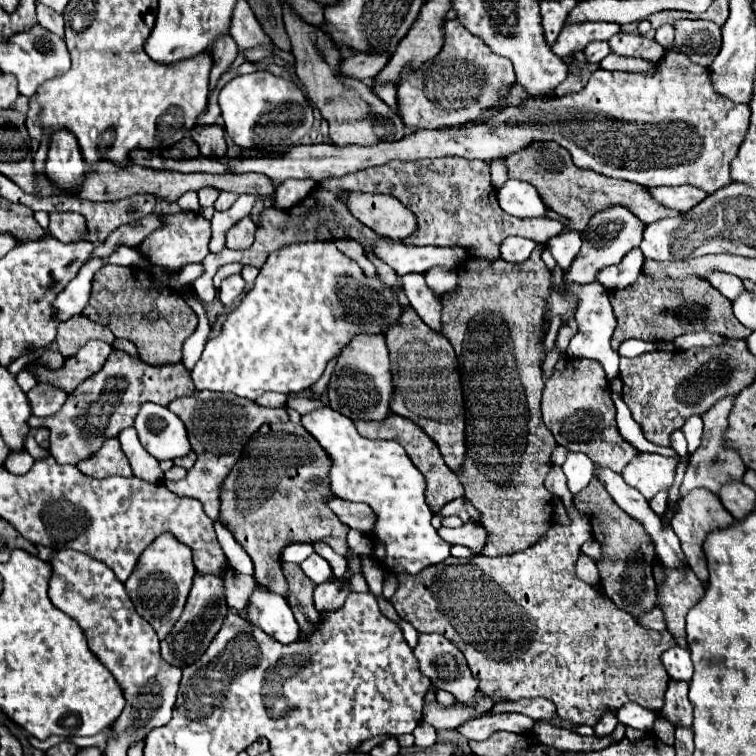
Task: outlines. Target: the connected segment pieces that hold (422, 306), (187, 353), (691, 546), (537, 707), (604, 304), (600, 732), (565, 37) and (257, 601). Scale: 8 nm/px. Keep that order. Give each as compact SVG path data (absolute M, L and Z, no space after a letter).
M406 274L402 276L402 288L410 302L410 306L416 310L416 314L434 330L440 330L440 310L442 302L440 298L428 288L424 274Z
M186 285L182 288L186 303L194 310L199 320L196 332L194 332L190 338L186 338L186 342L184 342L184 346L182 346L182 363L186 366L186 370L189 371L192 370L192 366L196 364L196 360L200 358L200 354L202 354L202 350L204 350L204 344L206 344L206 340L210 338L211 333L206 311L200 302L194 300L191 294L192 289L191 285Z
M696 488L692 490L684 500L678 502L678 508L674 512L674 518L672 518L672 530L676 532L676 536L680 538L680 544L682 544L682 550L684 550L684 556L688 560L688 566L694 570L694 574L706 582L708 580L708 568L706 568L706 558L704 558L704 552L702 552L702 544L704 544L704 538L710 530L714 528L724 528L728 524L734 522L734 516L722 506L720 498L706 490L706 488Z
M518 700L518 702L498 702L492 712L520 712L530 716L534 722L552 722L558 714L550 700Z
M571 282L568 290L577 296L579 304L574 315L576 324L578 324L578 332L574 334L570 346L566 350L569 359L586 358L590 360L598 360L600 364L604 364L606 376L608 380L616 378L619 375L619 354L611 347L611 338L614 328L616 328L616 318L614 312L610 308L608 302L608 290L602 288L602 284L592 282L592 284L579 285Z
M606 714L606 716L602 716L602 720L594 726L594 732L596 732L596 736L606 736L606 734L610 734L610 732L614 730L614 726L616 726L616 716L614 716L614 714Z
M586 22L572 24L562 28L558 40L552 46L552 52L560 58L572 58L576 52L582 52L594 40L610 40L620 32L620 24L610 22Z
M254 584L254 590L244 608L246 620L252 626L262 628L266 634L274 636L278 642L294 642L300 636L300 628L284 596Z

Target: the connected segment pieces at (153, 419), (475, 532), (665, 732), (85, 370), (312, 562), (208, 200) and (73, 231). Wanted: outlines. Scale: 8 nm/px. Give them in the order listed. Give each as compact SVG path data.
M152 402L142 404L134 428L144 450L156 460L174 460L190 452L184 422L164 406Z
M464 524L460 528L438 528L438 534L442 540L450 542L450 544L464 544L468 548L472 548L474 552L482 550L482 544L486 542L486 530L480 524Z
M656 712L656 720L654 720L654 734L664 740L666 744L674 744L674 726L662 718L660 712Z
M90 340L88 344L84 344L76 356L68 358L64 362L62 368L58 370L42 370L38 372L38 380L40 382L52 382L54 386L64 388L66 392L72 392L82 380L86 380L88 376L96 374L102 364L106 362L108 354L112 352L112 346L102 342L102 340Z
M318 554L306 558L300 566L302 566L304 574L306 574L314 584L322 584L322 582L326 582L326 580L332 578L332 568L330 568L330 564L328 564L322 556L318 556Z
M205 187L198 192L198 198L200 198L200 206L214 206L216 198L218 198L220 192L213 187Z
M52 212L50 234L62 242L80 242L88 234L86 218L76 212Z

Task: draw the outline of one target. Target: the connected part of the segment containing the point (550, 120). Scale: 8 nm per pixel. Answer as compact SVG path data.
M662 24L656 30L656 40L666 48L666 56L656 64L654 76L596 70L580 92L546 102L532 100L530 104L506 108L490 124L464 130L414 130L398 142L382 142L374 146L310 144L292 146L288 152L278 156L208 158L226 164L232 174L260 172L270 176L276 184L290 178L310 178L320 182L330 176L344 176L390 160L462 156L468 160L478 158L490 162L508 156L510 152L518 152L524 144L554 140L570 152L578 168L636 182L644 188L688 184L712 194L732 182L730 162L748 130L750 108L748 104L734 104L714 92L708 68L690 64L688 56L674 48L672 24Z

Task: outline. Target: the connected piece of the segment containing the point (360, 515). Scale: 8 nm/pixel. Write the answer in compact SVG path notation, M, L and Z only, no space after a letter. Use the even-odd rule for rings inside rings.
M334 498L334 500L330 500L330 508L350 528L354 528L354 530L358 530L362 534L370 534L374 530L376 514L374 514L374 510L368 504Z

